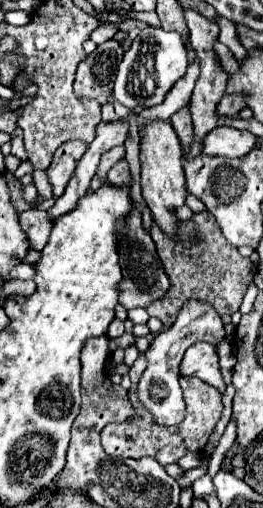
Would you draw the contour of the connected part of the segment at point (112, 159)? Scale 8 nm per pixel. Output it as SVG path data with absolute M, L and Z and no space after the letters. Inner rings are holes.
M117 146L117 148L109 150L109 152L105 152L105 154L101 156L101 162L99 162L99 168L97 168L97 176L105 180L109 168L111 168L123 154L125 154L125 148L123 148L123 146Z

